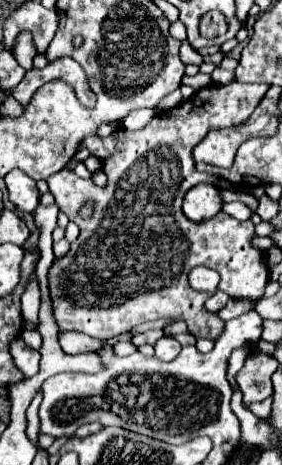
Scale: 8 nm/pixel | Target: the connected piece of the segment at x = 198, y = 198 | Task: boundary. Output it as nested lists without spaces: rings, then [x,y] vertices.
[[[201,183],[189,189],[183,199],[183,213],[189,221],[195,221],[195,223],[213,219],[213,215],[217,215],[221,207],[223,207],[223,201],[221,201],[219,189],[207,183]]]

